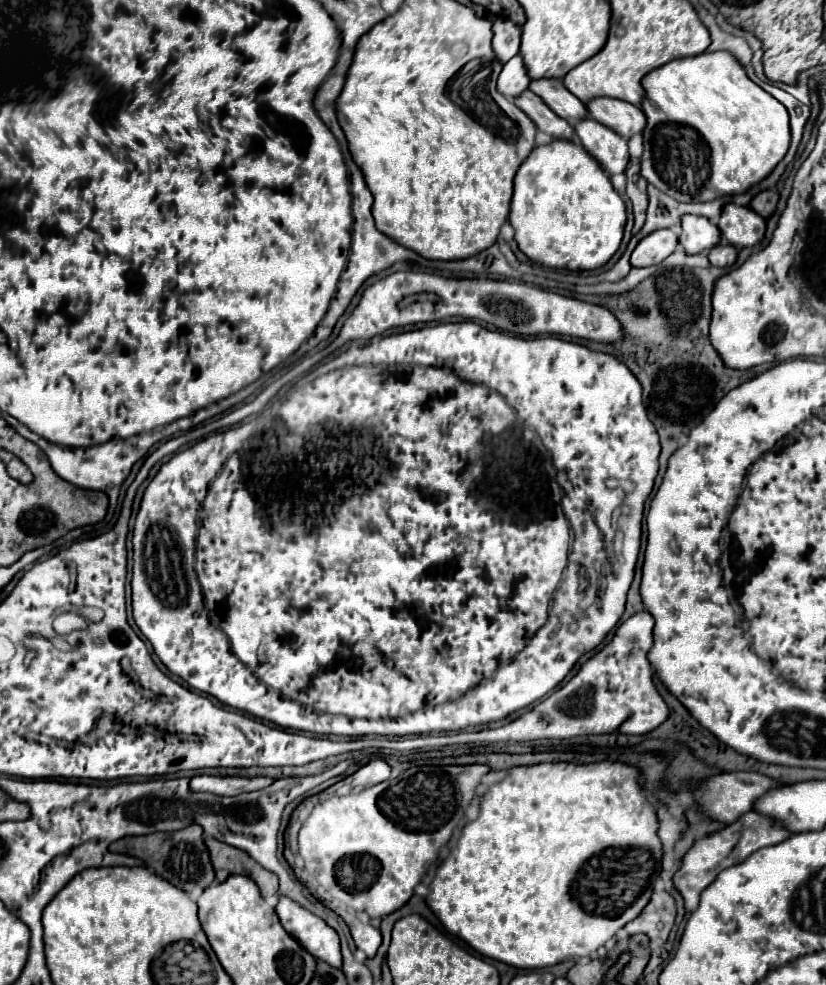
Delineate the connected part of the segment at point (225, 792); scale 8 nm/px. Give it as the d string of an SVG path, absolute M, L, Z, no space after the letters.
M194 776L190 780L190 790L210 792L216 796L238 796L244 792L260 790L270 786L272 778L240 778L240 776Z

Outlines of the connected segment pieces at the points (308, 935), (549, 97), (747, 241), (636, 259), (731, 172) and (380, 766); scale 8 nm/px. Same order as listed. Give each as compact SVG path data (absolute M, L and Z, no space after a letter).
M280 896L276 904L276 914L286 928L286 932L298 940L314 958L328 962L330 966L342 966L340 938L334 928L330 928L322 918L298 906L292 898Z
M540 78L540 80L532 80L528 86L534 94L540 94L542 102L546 106L550 106L550 110L554 110L554 114L562 116L564 120L568 120L570 124L576 124L582 118L588 118L588 110L586 106L566 90L566 86L562 84L560 78Z
M726 204L722 208L718 228L726 242L744 248L744 246L754 246L764 238L766 220L754 210L750 210L750 206Z
M670 228L656 230L654 234L648 234L638 242L638 246L632 252L630 264L632 266L652 266L660 264L664 258L668 258L678 246L678 234Z
M704 52L698 56L690 56L690 58L678 58L666 66L660 66L658 70L650 70L650 74L646 74L646 78L642 78L642 88L644 88L644 100L642 100L640 108L646 114L646 128L642 132L644 134L644 154L640 158L640 166L642 166L640 174L650 184L654 184L658 190L670 194L672 198L676 198L680 202L708 202L718 196L746 192L750 186L758 184L762 178L766 178L772 172L772 168L784 158L784 154L790 146L790 124L788 124L786 108L776 98L770 98L770 94L764 92L760 86L756 86L746 76L744 68L730 52Z
M372 760L366 766L362 766L360 770L356 770L352 776L344 778L342 782L338 782L338 786L350 784L350 786L374 786L378 782L384 782L390 778L390 766L384 760Z

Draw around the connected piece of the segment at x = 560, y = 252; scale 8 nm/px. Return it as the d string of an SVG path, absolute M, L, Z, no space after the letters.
M558 142L536 146L514 178L514 196L510 206L510 224L516 230L518 248L534 262L550 268L566 268L574 272L602 268L618 250L626 226L626 206L614 190L608 174L598 162L574 142Z

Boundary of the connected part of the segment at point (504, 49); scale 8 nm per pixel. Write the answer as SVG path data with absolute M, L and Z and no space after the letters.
M496 16L492 18L492 48L496 58L506 64L512 56L516 56L520 52L520 36L522 36L522 28L516 26L514 22L510 22L508 18Z

